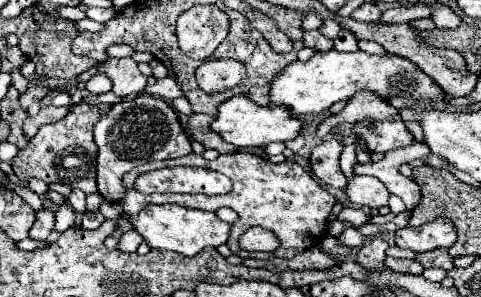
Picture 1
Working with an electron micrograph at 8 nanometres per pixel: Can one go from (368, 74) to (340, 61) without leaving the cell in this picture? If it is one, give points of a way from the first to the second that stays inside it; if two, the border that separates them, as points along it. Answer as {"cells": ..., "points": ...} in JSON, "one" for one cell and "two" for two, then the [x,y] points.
{"cells":"one","points":[[352,70]]}

